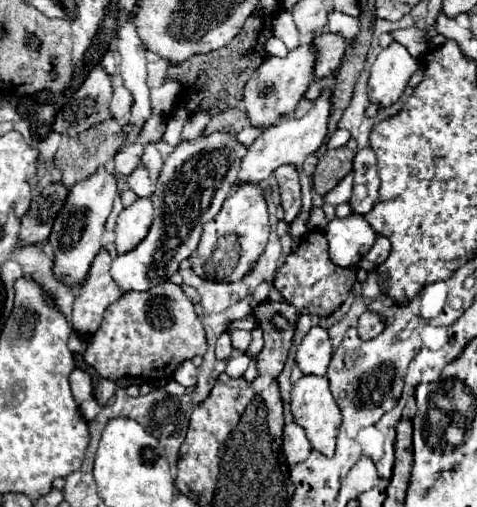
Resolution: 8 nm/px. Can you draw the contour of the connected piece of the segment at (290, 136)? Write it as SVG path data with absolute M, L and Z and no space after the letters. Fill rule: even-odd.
M329 93L321 95L315 105L311 107L311 111L301 117L301 119L293 119L293 117L281 117L277 123L273 123L271 127L263 129L263 133L253 141L253 145L249 147L247 155L243 157L243 163L241 163L241 169L239 169L239 183L259 183L261 179L267 179L279 165L285 165L285 163L293 163L299 171L299 177L301 177L301 183L303 183L303 207L301 207L301 213L299 217L295 219L293 227L291 227L291 235L293 235L293 245L291 245L291 251L295 251L303 239L303 235L307 233L305 229L305 223L309 219L309 209L313 207L311 205L311 177L307 177L303 173L303 161L309 153L315 153L321 145L323 145L323 139L327 135L327 119L329 119L329 111L331 111L331 103L329 103Z

